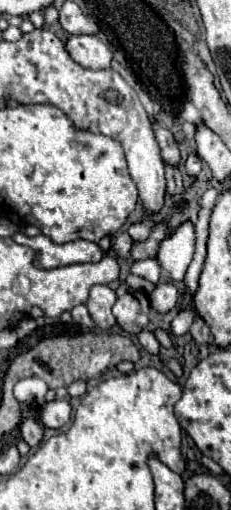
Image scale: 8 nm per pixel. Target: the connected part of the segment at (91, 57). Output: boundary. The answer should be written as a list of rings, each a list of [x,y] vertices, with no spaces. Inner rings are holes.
[[[92,34],[68,36],[66,52],[74,58],[74,62],[78,62],[84,68],[92,68],[92,70],[110,68],[110,60],[112,60],[110,48]]]

